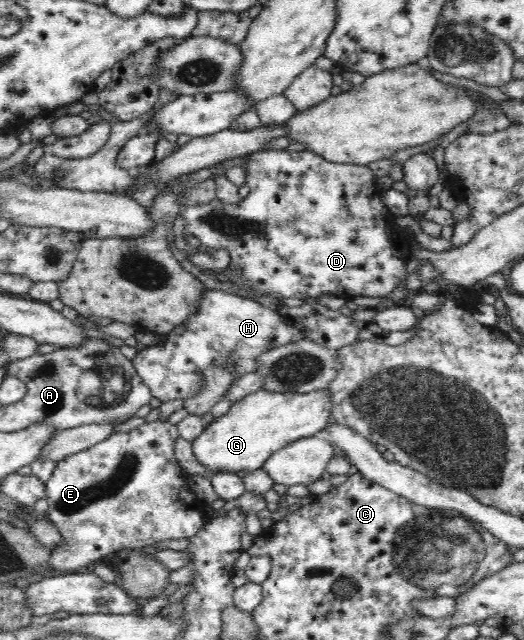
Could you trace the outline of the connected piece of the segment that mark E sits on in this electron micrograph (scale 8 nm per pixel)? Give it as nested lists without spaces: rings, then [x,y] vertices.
[[[160,419],[151,423],[145,422],[137,428],[128,432],[113,432],[107,439],[100,441],[85,449],[78,451],[73,455],[68,455],[56,462],[53,470],[53,475],[47,480],[46,497],[48,498],[47,516],[52,521],[52,524],[59,530],[61,536],[61,543],[52,551],[51,559],[49,559],[49,567],[39,569],[37,573],[44,573],[45,575],[56,575],[61,573],[73,573],[74,569],[79,567],[85,568],[85,565],[90,565],[92,561],[101,560],[104,556],[110,553],[116,553],[119,549],[138,549],[147,547],[147,545],[155,545],[168,539],[185,539],[197,535],[197,532],[205,525],[208,519],[207,511],[205,510],[206,503],[199,500],[197,495],[191,491],[187,479],[189,473],[185,468],[180,466],[180,463],[175,458],[173,452],[175,441],[179,438],[177,426],[168,421],[162,422]]]

